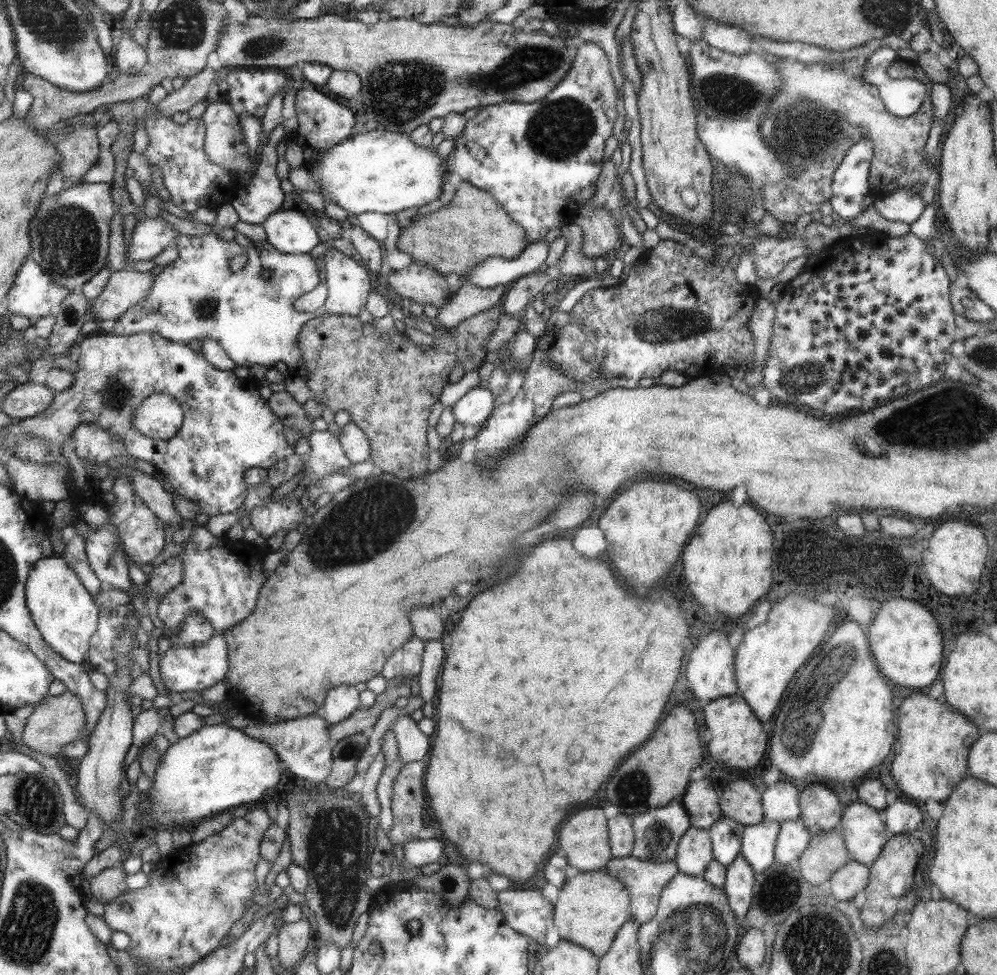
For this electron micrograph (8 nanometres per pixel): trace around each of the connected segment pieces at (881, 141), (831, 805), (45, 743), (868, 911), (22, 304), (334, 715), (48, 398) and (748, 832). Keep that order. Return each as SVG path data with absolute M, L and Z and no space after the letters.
M856 55L827 64L821 63L821 61L801 64L793 60L779 59L775 63L775 68L779 72L781 85L779 85L775 97L769 99L768 108L757 119L761 122L760 134L761 138L765 140L765 144L777 154L779 160L787 162L787 166L791 166L791 169L787 175L783 175L781 181L758 187L759 198L761 198L761 204L767 214L773 216L777 222L794 223L799 216L819 210L820 204L829 201L832 194L832 174L836 171L836 167L844 158L845 152L861 138L869 138L873 144L868 182L869 192L874 200L881 201L887 194L895 192L899 188L907 188L917 194L921 192L921 188L925 186L925 180L933 172L931 161L927 159L927 153L925 153L925 142L927 142L927 132L931 128L933 110L931 110L931 100L929 100L931 84L919 65L901 58L897 58L891 63L891 66L889 65L891 78L917 79L925 86L925 95L923 95L921 106L909 117L896 117L890 113L885 108L884 102L881 101L876 86L863 80L861 72L865 68L864 55Z
M815 781L801 792L800 807L801 822L811 835L819 830L831 830L841 818L837 796Z
M66 690L60 695L49 695L41 703L30 709L30 715L20 744L25 744L33 751L57 757L62 753L63 746L82 739L82 732L86 730L86 723L85 706L75 693Z
M913 833L895 834L888 838L880 856L868 868L869 880L863 890L866 899L859 910L861 916L857 914L859 921L863 922L867 928L877 930L879 926L883 926L895 915L897 902L913 884L913 872L915 872L917 860L921 856L921 850L923 850L921 842L917 838L913 838Z
M29 256L7 297L9 314L39 320L59 310L74 289L60 286Z
M339 685L327 691L320 715L331 726L347 719L359 706L359 692L355 687Z
M29 381L13 387L1 406L1 411L14 421L32 419L44 413L53 403L53 392L40 381Z
M767 818L744 827L739 855L752 866L755 874L769 869L769 864L775 861L776 838L779 832L780 823Z

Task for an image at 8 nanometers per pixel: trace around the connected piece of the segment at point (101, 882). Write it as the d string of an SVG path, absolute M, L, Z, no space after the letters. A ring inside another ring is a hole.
M122 863L103 870L90 879L90 886L94 897L101 904L105 905L109 901L123 895L125 891L129 890L127 877L129 877L129 872L125 872Z

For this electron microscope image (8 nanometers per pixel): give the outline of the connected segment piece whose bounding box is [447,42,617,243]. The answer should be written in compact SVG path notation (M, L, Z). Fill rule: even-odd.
M578 43L578 50L573 64L569 67L569 71L565 73L565 78L553 90L545 95L544 99L537 102L525 103L523 101L509 101L499 104L488 105L478 109L475 116L471 119L466 119L463 130L454 137L454 143L451 151L447 156L447 170L449 173L457 174L461 180L469 182L481 190L485 190L496 198L497 204L500 204L505 212L512 217L513 221L523 228L525 241L533 243L543 239L550 228L560 228L565 224L571 224L575 218L569 214L576 214L581 205L592 198L595 192L595 180L601 172L603 160L603 142L611 136L611 128L615 122L615 84L611 80L611 72L609 72L609 64L607 64L607 56L605 52L600 50L595 44L592 43Z

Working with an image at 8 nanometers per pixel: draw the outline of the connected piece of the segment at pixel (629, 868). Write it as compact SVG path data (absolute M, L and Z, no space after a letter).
M631 856L623 858L611 858L603 870L609 876L615 876L625 888L629 890L629 920L648 923L657 912L657 903L660 902L661 891L668 886L673 875L677 874L676 865L673 861L662 864L654 864L649 861L634 860Z

